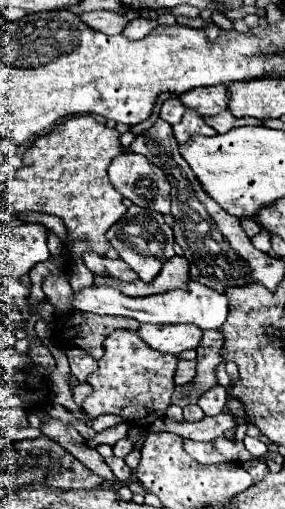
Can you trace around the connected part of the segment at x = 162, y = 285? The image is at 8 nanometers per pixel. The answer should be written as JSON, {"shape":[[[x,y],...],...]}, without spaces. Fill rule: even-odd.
{"shape":[[[173,255],[169,261],[165,261],[161,273],[151,283],[143,283],[143,281],[123,283],[123,281],[105,281],[105,277],[95,277],[93,285],[117,287],[121,293],[129,297],[149,297],[173,289],[187,289],[187,281],[189,281],[189,261],[181,255]]]}

